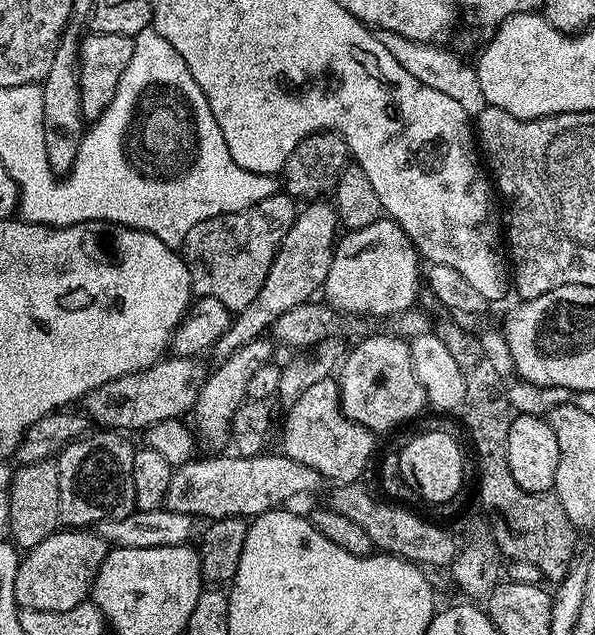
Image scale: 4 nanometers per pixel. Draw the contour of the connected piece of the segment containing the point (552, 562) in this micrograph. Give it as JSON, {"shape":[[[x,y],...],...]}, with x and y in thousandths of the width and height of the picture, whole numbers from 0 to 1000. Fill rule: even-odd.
{"shape":[[[876,772],[867,776],[867,802],[840,808],[844,819],[824,830],[822,841],[852,882],[889,883],[901,890],[901,896],[908,896],[913,913],[941,915],[966,885],[965,860],[971,855],[973,838],[961,820],[955,820],[955,808],[948,808],[936,789],[909,792],[913,787],[903,780],[892,780],[889,773]],[[854,836],[871,836],[871,846],[854,846]]]}

